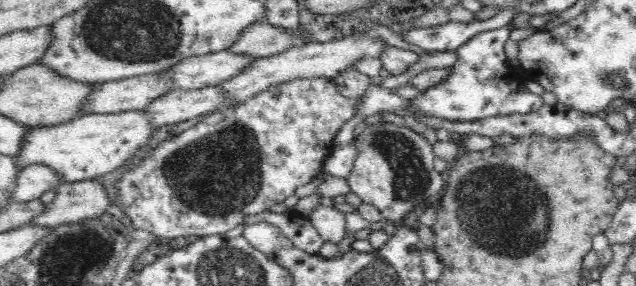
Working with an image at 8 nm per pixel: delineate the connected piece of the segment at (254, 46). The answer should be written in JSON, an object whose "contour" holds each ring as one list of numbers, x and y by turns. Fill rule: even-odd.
{"contour":[[258,22,242,29,236,43,228,45,230,52,254,57,268,57,276,53,284,53,290,47,308,44,310,38,299,28,294,32,290,28,280,28,270,22]]}

